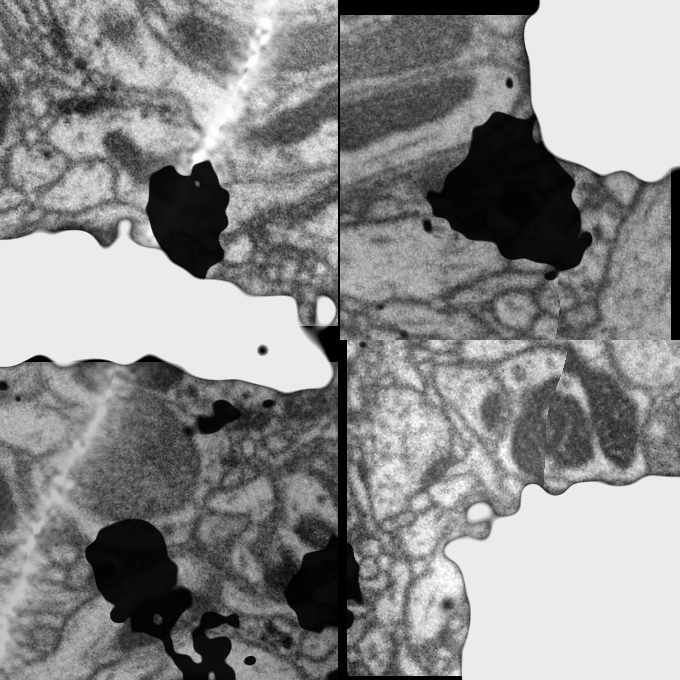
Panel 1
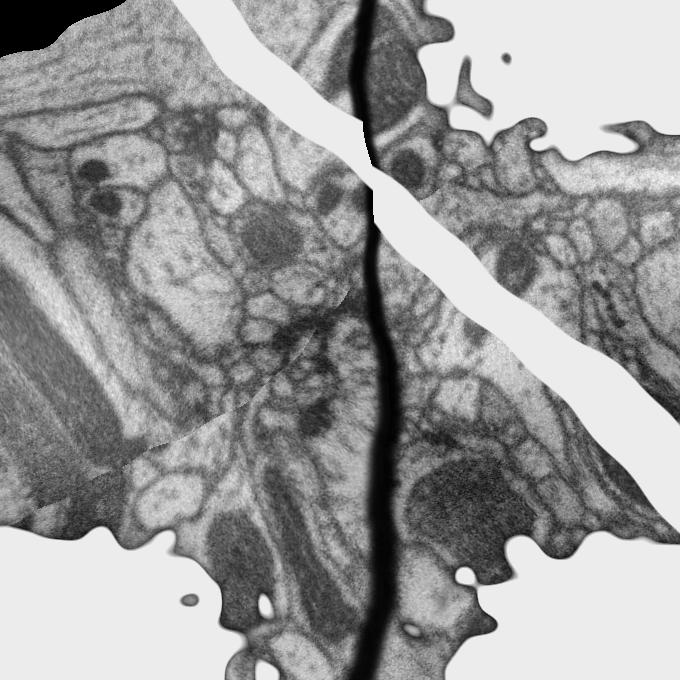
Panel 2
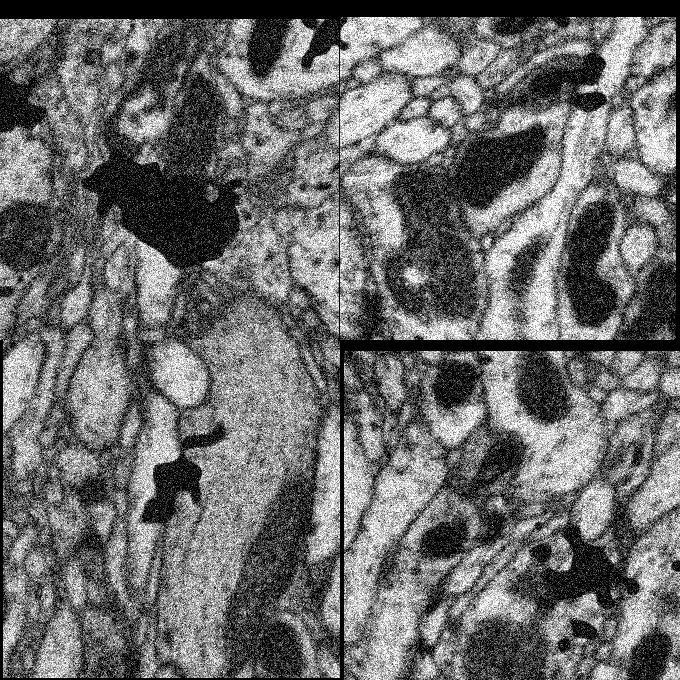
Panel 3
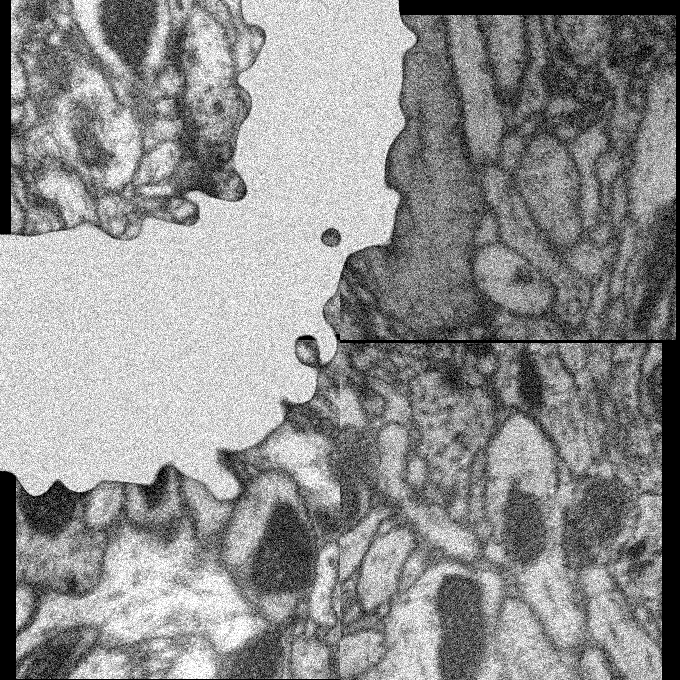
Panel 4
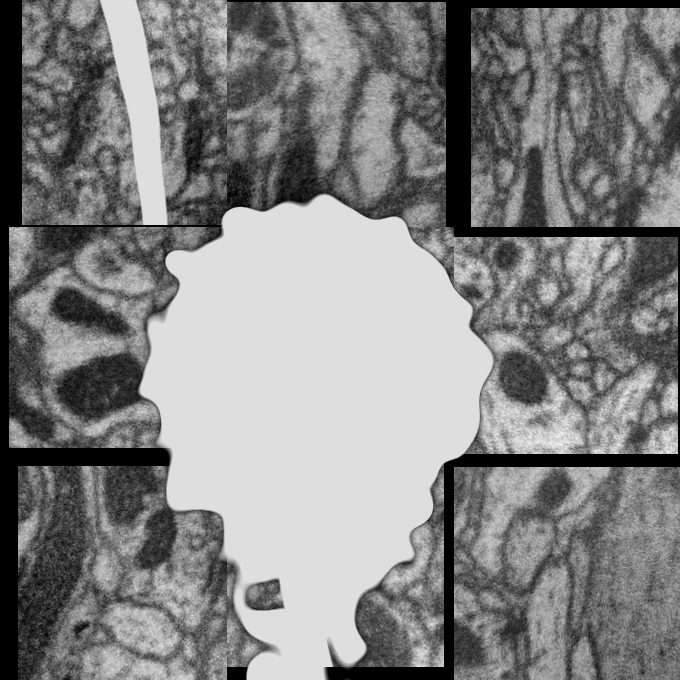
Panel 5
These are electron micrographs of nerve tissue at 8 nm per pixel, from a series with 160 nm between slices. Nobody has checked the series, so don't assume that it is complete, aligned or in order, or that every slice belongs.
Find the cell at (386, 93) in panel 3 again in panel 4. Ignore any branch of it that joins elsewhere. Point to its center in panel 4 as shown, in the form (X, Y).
(377, 577)

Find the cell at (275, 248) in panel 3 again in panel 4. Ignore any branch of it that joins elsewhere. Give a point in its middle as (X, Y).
(456, 421)

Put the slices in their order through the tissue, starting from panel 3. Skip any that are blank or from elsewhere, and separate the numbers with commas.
3, 4, 5, 2, 1

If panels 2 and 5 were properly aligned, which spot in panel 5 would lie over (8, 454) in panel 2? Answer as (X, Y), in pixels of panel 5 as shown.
(38, 483)

